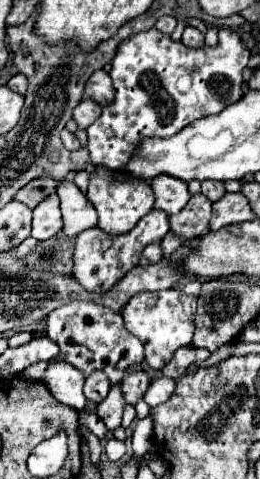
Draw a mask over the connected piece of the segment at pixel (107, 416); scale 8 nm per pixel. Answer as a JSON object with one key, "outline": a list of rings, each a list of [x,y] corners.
{"outline":[[[117,384],[111,388],[109,396],[103,402],[99,402],[99,406],[97,406],[97,416],[105,422],[109,432],[113,432],[115,428],[121,426],[123,408],[125,408],[125,400],[121,394],[121,384]]]}

